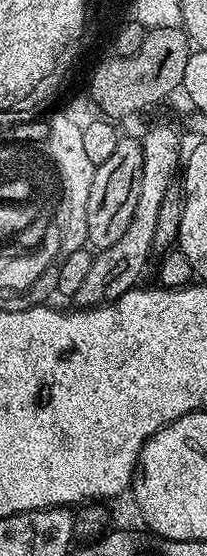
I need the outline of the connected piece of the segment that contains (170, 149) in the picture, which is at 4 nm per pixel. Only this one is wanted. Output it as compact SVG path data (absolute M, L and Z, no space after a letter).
M155 124L144 136L143 169L141 170L141 190L137 190L137 207L133 209L133 218L129 218L129 226L125 226L125 234L113 242L113 246L98 249L86 275L85 282L73 297L80 308L97 308L116 300L131 288L140 283L139 275L147 268L147 259L153 253L153 233L157 230L157 214L161 211L161 202L165 202L165 194L172 188L174 178L181 168L181 152L179 156L179 136L167 124Z

